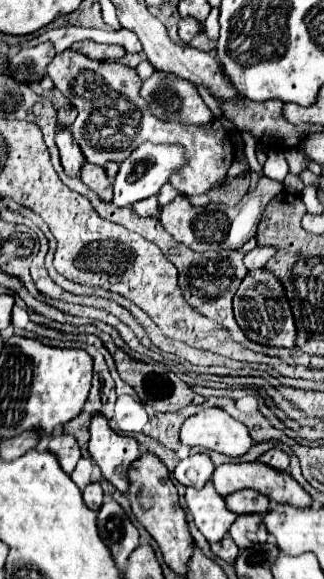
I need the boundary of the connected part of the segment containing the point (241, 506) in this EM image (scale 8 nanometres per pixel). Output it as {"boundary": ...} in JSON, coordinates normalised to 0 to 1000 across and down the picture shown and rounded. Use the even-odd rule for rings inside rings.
{"boundary":[[[750,845],[750,848],[731,848],[725,855],[701,855],[694,869],[701,869],[701,879],[713,879],[731,889],[818,886],[836,872],[836,865],[818,855],[799,855],[793,848],[775,848],[775,845]]]}

